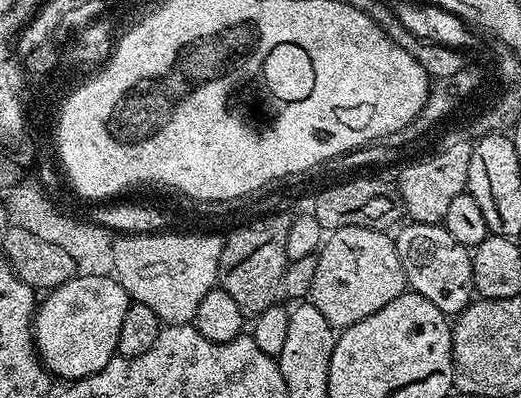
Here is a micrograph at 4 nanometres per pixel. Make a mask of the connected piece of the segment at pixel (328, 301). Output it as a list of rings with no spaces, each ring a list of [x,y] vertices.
[[[349,226],[329,231],[316,257],[316,276],[309,301],[320,308],[320,316],[328,320],[335,331],[347,330],[352,324],[380,312],[384,304],[392,304],[396,296],[407,293],[404,268],[400,264],[398,248],[386,230],[363,226]]]

